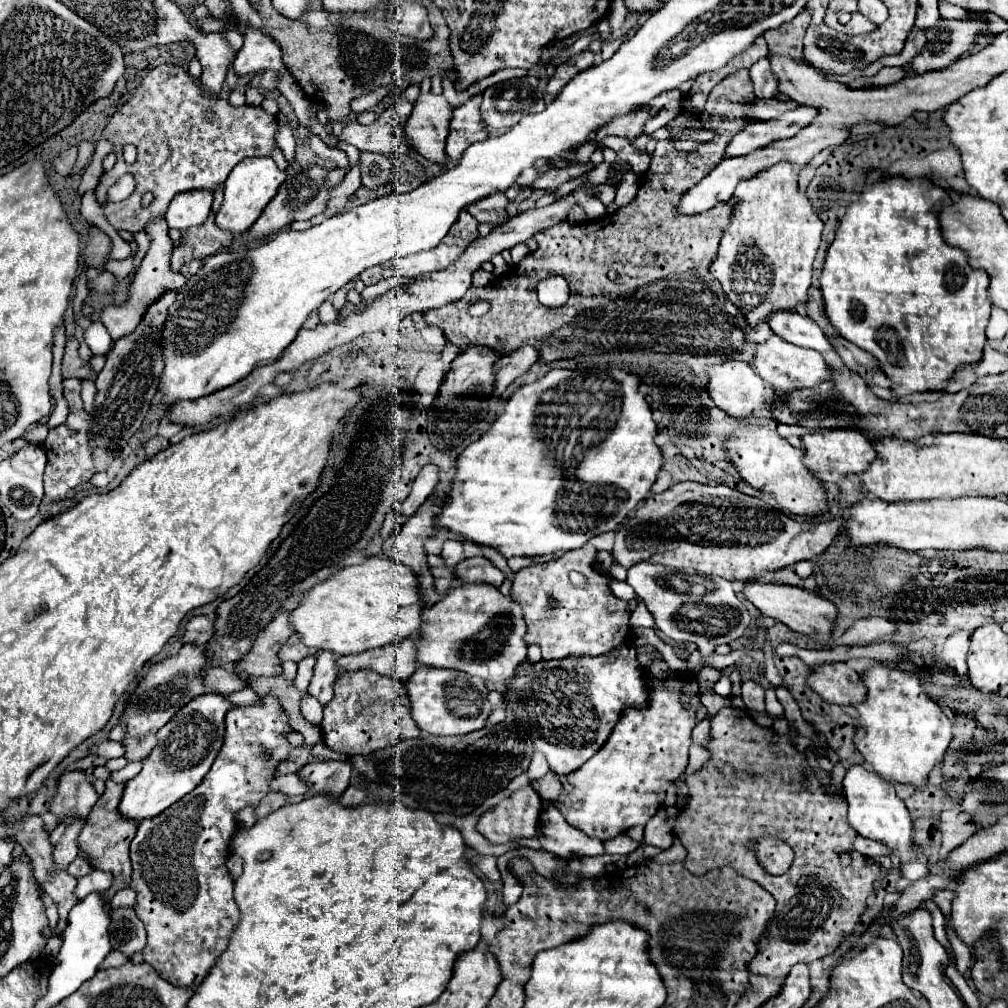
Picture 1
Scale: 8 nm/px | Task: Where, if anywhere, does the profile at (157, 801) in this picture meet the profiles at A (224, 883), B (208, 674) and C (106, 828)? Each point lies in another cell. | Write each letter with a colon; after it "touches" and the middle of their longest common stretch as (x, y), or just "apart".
A: touches (202, 779)
B: touches (218, 694)
C: touches (119, 811)

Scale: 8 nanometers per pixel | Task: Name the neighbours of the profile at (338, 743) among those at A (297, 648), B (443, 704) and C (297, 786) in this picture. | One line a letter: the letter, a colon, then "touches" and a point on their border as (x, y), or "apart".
A: apart
B: touches (413, 718)
C: apart

